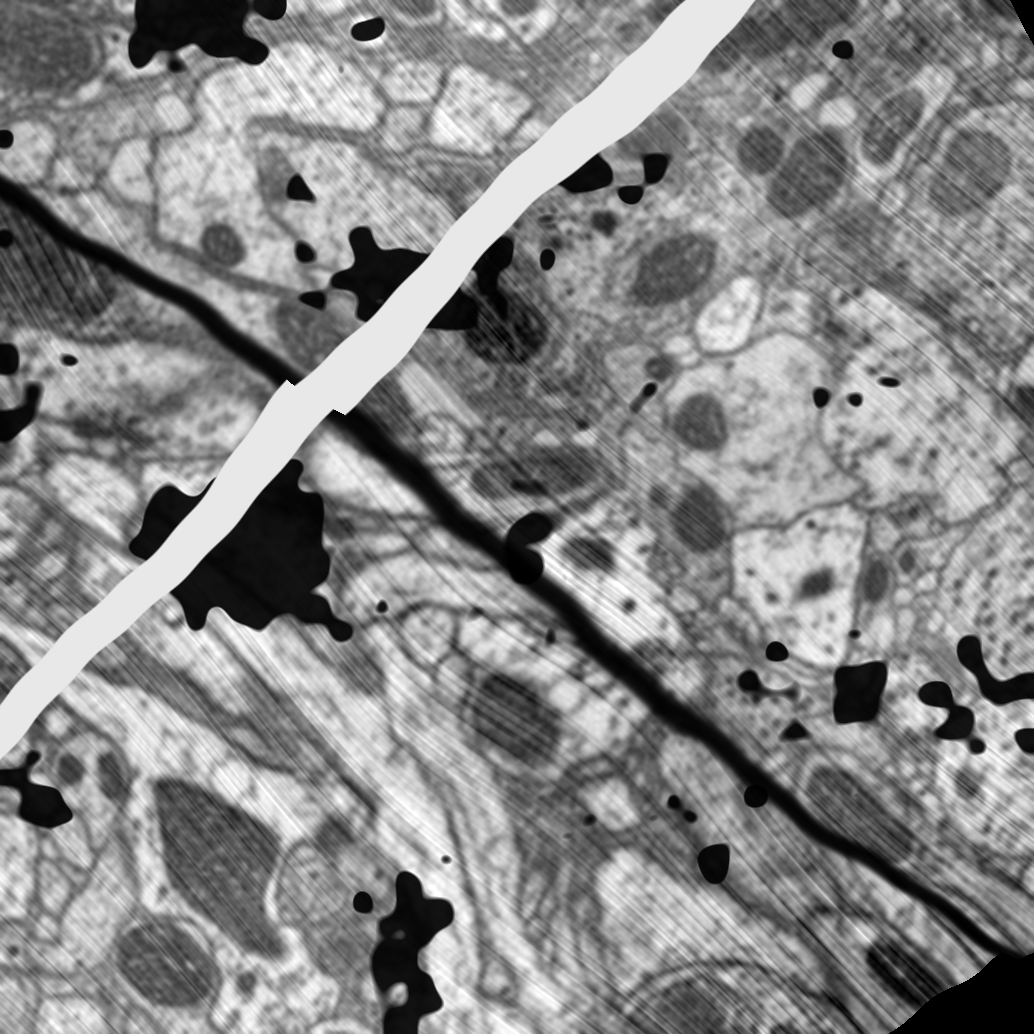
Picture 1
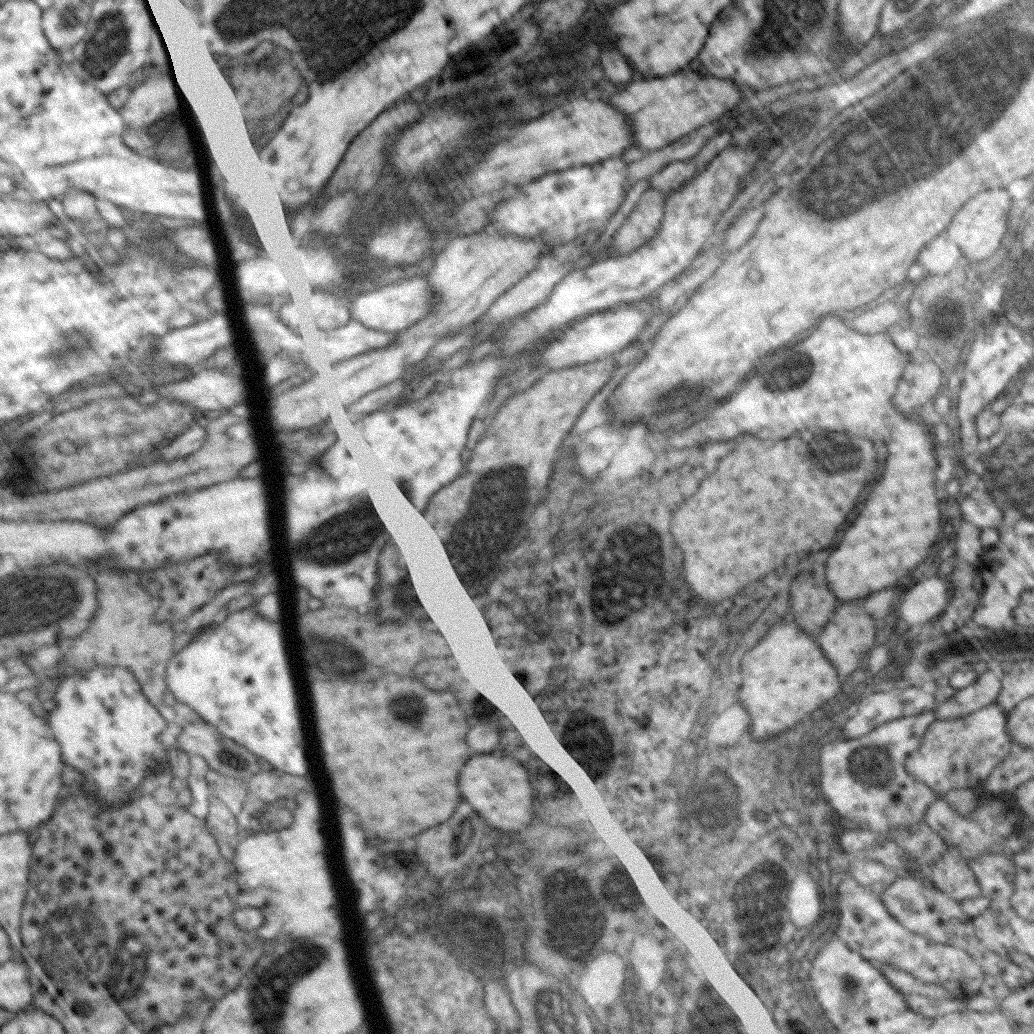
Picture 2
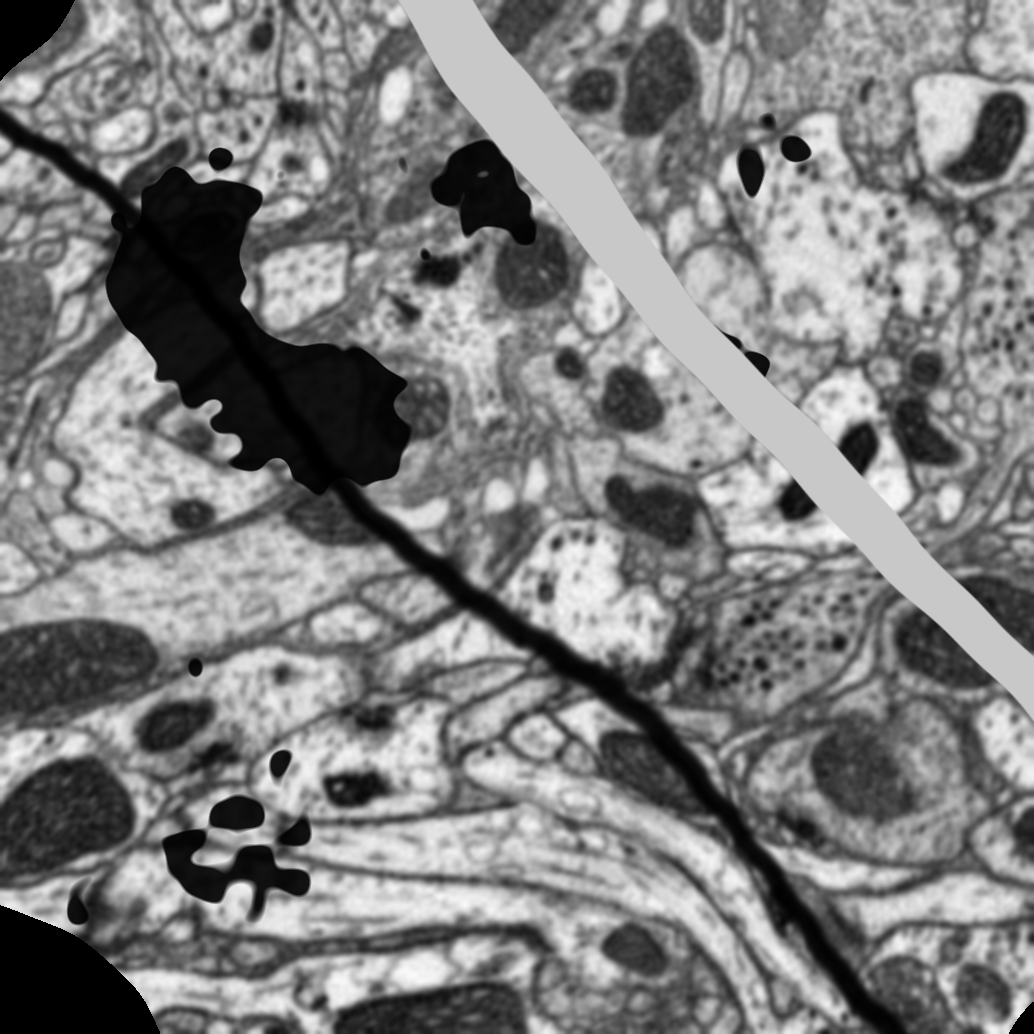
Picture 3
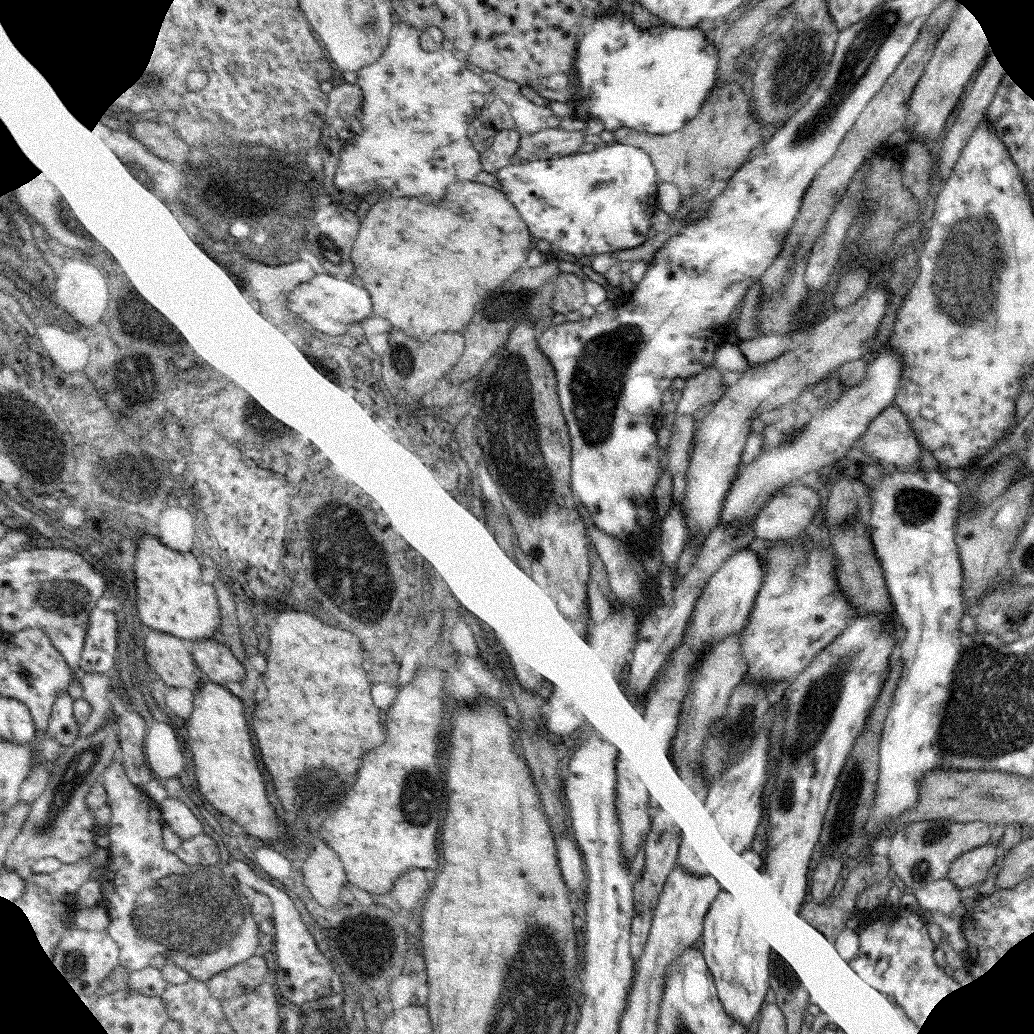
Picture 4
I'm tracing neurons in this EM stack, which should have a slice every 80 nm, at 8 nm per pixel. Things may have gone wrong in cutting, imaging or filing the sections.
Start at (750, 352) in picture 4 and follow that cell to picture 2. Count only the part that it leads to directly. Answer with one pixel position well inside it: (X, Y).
(269, 354)

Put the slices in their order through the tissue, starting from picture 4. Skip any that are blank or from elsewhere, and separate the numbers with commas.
4, 2, 1, 3

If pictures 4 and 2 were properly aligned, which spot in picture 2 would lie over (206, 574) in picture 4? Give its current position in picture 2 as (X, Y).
(741, 686)

